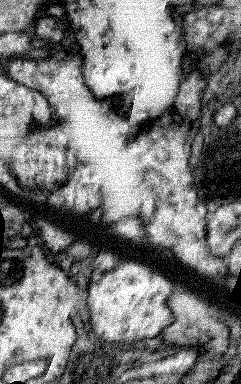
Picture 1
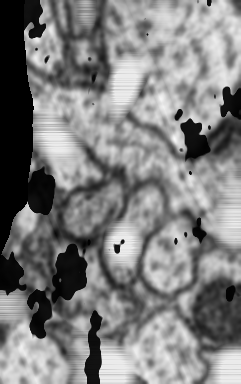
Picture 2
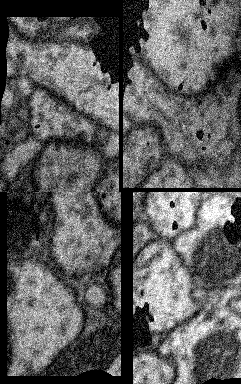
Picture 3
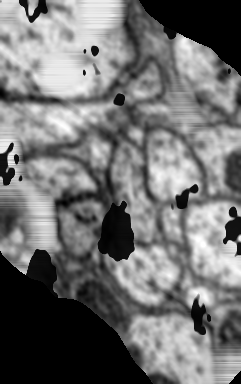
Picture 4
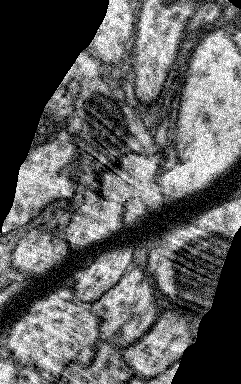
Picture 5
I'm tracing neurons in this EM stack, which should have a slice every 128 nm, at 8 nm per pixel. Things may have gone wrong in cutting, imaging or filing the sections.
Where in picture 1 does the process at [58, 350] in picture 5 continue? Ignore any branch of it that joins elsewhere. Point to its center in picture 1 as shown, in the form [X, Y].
[126, 304]

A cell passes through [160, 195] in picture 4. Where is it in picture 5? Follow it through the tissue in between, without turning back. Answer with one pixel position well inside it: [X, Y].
[111, 264]

